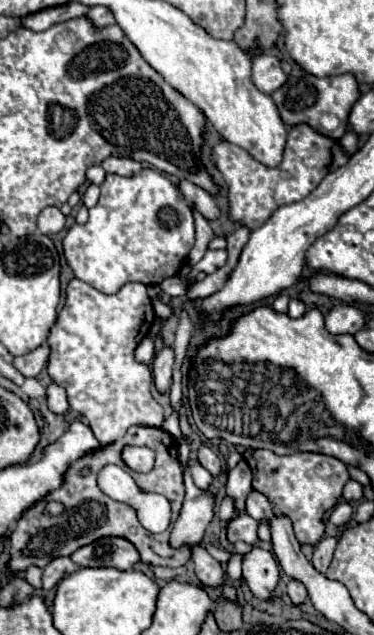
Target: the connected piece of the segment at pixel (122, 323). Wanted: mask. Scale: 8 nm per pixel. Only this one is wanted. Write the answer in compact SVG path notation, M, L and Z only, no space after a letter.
M81 279L67 285L65 305L49 329L49 375L67 391L69 407L89 419L97 441L105 447L125 435L131 425L163 427L163 407L151 397L151 369L133 359L139 341L155 319L147 287L127 283L117 293L105 295Z

